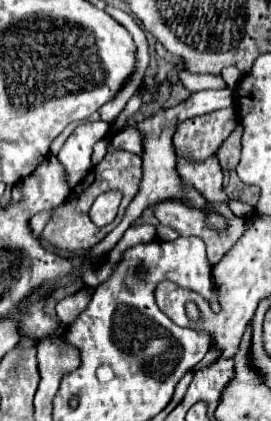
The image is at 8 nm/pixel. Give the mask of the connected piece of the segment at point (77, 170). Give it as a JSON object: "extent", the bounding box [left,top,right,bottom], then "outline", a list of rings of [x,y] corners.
{"extent":[57,122,111,188],"outline":[[[83,122],[63,144],[57,158],[65,168],[69,188],[79,184],[85,178],[85,174],[91,170],[93,146],[95,142],[103,140],[109,134],[109,128],[111,126],[107,122]]]}

